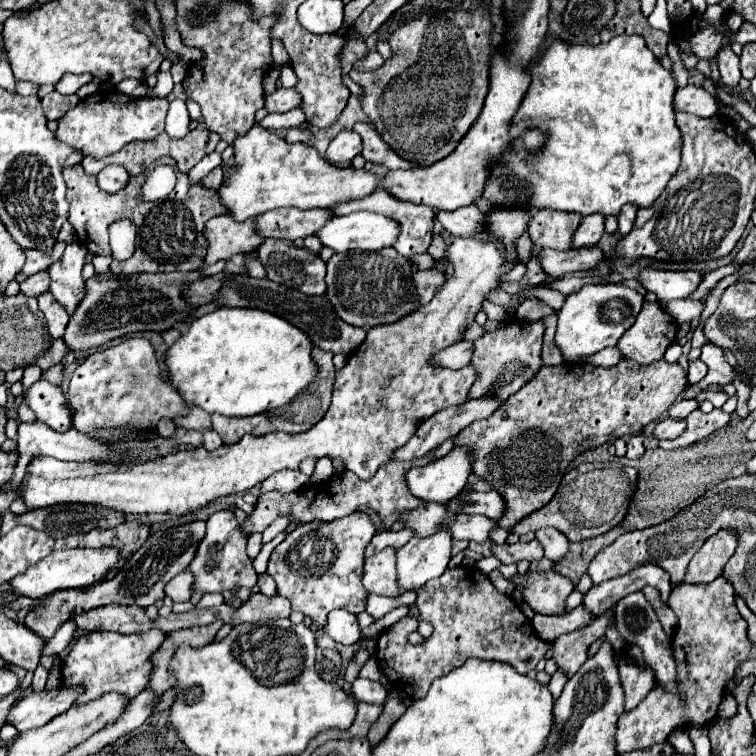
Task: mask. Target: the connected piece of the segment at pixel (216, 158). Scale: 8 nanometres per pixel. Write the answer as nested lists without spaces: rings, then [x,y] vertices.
[[[213,152],[213,154],[205,156],[205,158],[203,158],[203,160],[189,172],[189,178],[195,180],[195,182],[199,182],[207,172],[211,172],[211,170],[217,168],[217,166],[221,166],[221,154]]]

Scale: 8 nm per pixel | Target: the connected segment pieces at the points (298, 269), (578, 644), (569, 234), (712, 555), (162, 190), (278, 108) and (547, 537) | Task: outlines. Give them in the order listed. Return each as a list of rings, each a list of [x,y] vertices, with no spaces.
[[[273,238],[265,240],[257,252],[259,252],[261,264],[267,270],[269,280],[285,284],[289,288],[295,288],[295,290],[309,294],[309,296],[323,296],[325,294],[325,288],[327,288],[325,286],[325,262],[319,256],[313,256],[303,248],[293,248],[291,242],[287,242],[287,240],[273,240]]]
[[[609,612],[605,616],[599,616],[589,628],[583,628],[581,632],[571,632],[553,642],[553,660],[561,672],[571,678],[587,660],[589,646],[605,636],[605,628],[609,626],[611,616]]]
[[[537,212],[527,226],[531,242],[539,248],[569,250],[573,248],[573,234],[581,224],[581,216],[571,212]]]
[[[721,530],[715,536],[711,536],[699,552],[691,558],[689,568],[681,584],[709,584],[715,576],[723,572],[723,566],[727,564],[729,556],[733,556],[737,548],[737,540],[733,534]]]
[[[157,166],[149,172],[143,188],[141,188],[141,202],[153,202],[165,198],[175,188],[175,170],[171,166]]]
[[[279,88],[273,94],[265,96],[265,108],[269,112],[287,112],[301,106],[301,96],[293,88]]]
[[[541,528],[535,532],[537,542],[543,546],[545,558],[557,562],[561,560],[561,556],[565,556],[567,548],[569,548],[569,540],[565,540],[565,536],[561,532],[557,532],[555,528]]]

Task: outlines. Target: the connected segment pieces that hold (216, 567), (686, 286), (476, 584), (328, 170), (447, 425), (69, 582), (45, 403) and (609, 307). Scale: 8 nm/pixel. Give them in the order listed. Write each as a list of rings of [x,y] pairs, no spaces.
[[[219,510],[207,520],[207,534],[199,544],[197,556],[189,570],[195,576],[195,592],[225,592],[233,586],[253,588],[257,584],[257,572],[245,554],[247,536],[237,528],[233,510]]]
[[[647,268],[641,272],[641,286],[647,292],[657,294],[661,300],[675,300],[675,298],[687,298],[691,296],[697,286],[701,284],[703,276],[699,272],[663,272]]]
[[[447,568],[437,580],[417,590],[419,620],[433,624],[433,636],[423,644],[409,644],[407,636],[415,632],[417,620],[409,614],[395,626],[387,628],[377,640],[377,662],[395,690],[411,700],[423,698],[435,678],[445,676],[455,666],[469,658],[495,660],[513,666],[519,674],[527,674],[545,658],[549,644],[541,640],[527,616],[505,594],[501,594],[491,580],[477,568]]]
[[[257,124],[245,136],[237,136],[233,148],[233,172],[229,174],[229,180],[221,184],[217,194],[221,204],[227,208],[227,214],[231,214],[237,222],[281,206],[329,208],[349,198],[367,196],[377,188],[377,176],[371,172],[355,170],[351,166],[331,166],[317,154],[315,148],[305,144],[287,144],[275,132],[269,132]]]
[[[469,400],[469,404],[445,408],[431,418],[427,418],[421,428],[417,428],[415,436],[397,452],[393,452],[393,460],[417,460],[427,452],[441,446],[447,438],[459,434],[473,420],[481,420],[491,416],[501,404],[497,400]]]
[[[69,548],[69,550],[59,550],[51,552],[37,564],[29,566],[23,574],[17,574],[15,578],[9,580],[11,592],[17,596],[27,596],[27,598],[45,598],[57,590],[69,590],[69,588],[85,588],[93,584],[93,580],[101,580],[109,568],[113,568],[113,560],[117,560],[117,554],[113,548]]]
[[[41,378],[25,392],[25,400],[35,412],[37,420],[45,422],[53,430],[67,432],[71,428],[71,412],[59,386],[53,386]]]
[[[587,284],[579,292],[573,292],[573,296],[567,296],[563,308],[557,312],[555,332],[555,344],[565,362],[579,362],[607,346],[615,346],[623,332],[635,322],[637,314],[641,312],[641,304],[643,296],[639,292],[619,284]]]

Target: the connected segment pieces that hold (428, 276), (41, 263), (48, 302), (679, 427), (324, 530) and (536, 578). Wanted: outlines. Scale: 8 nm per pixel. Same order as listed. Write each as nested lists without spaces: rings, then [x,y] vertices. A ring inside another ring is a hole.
[[[431,268],[425,272],[413,274],[413,282],[415,282],[415,292],[419,294],[419,304],[423,306],[435,296],[435,290],[443,284],[443,274]]]
[[[57,242],[55,248],[51,250],[51,254],[45,254],[45,252],[37,252],[37,250],[25,250],[25,256],[27,256],[27,262],[25,262],[25,268],[23,272],[27,276],[33,276],[41,270],[49,270],[61,256],[63,256],[63,250],[65,250],[67,244],[63,242]]]
[[[51,292],[41,294],[37,300],[39,300],[39,310],[45,314],[49,334],[53,338],[63,338],[63,334],[65,334],[65,308],[61,308],[61,304],[57,304],[53,300]]]
[[[663,418],[663,420],[655,426],[655,430],[653,430],[653,438],[655,438],[655,440],[663,440],[663,438],[677,438],[683,430],[685,430],[685,420]]]
[[[349,514],[333,522],[305,522],[273,550],[267,574],[277,582],[279,594],[291,602],[293,610],[303,612],[317,624],[325,624],[325,616],[335,608],[347,608],[359,614],[367,606],[369,592],[363,588],[365,548],[375,536],[375,526],[367,514]]]
[[[531,572],[511,578],[515,588],[521,590],[523,600],[533,608],[535,614],[565,614],[565,600],[575,586],[557,572]]]

